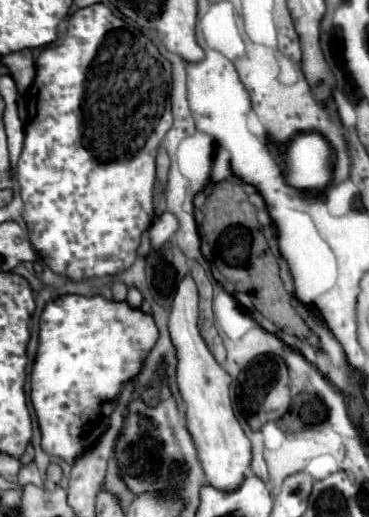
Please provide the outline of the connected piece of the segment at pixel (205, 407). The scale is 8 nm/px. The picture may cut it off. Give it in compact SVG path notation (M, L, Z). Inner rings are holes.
M186 276L178 284L168 326L178 356L176 382L186 402L186 422L198 448L198 460L202 462L206 480L212 488L220 492L234 492L250 474L250 460L252 460L250 440L246 438L240 422L232 412L232 402L228 396L230 376L214 360L214 356L210 354L208 346L204 344L198 332L198 292L192 276Z

